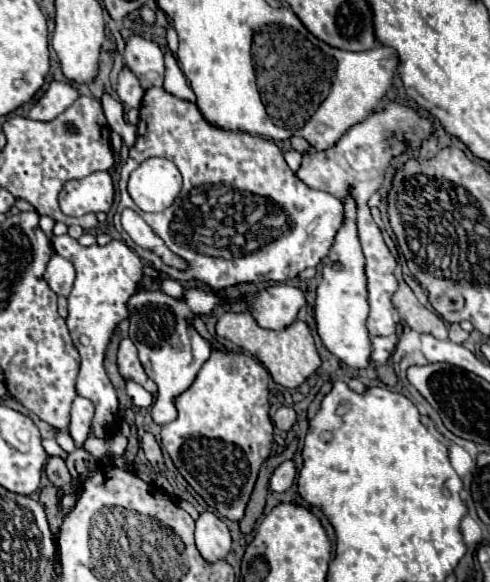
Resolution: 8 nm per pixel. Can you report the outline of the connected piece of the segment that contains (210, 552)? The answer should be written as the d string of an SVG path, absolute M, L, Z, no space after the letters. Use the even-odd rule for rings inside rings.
M202 511L196 519L196 547L206 561L224 559L230 551L230 531L212 511Z

